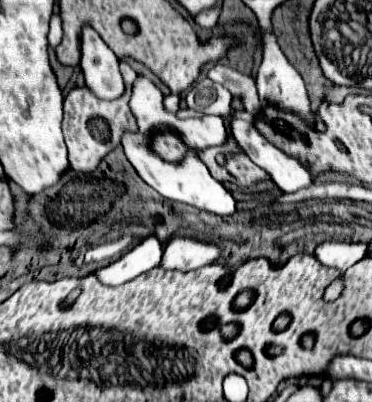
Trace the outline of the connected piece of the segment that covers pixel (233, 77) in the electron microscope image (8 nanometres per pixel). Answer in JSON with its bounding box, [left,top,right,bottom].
[208,64,260,116]

